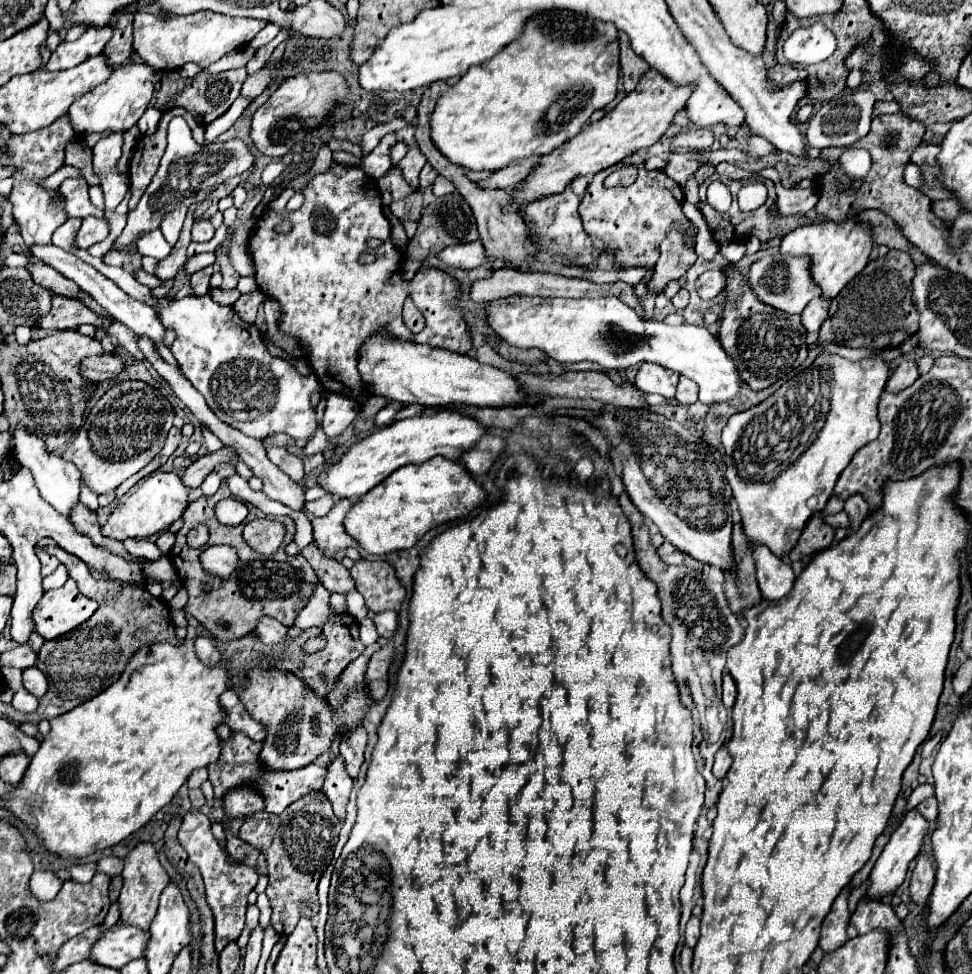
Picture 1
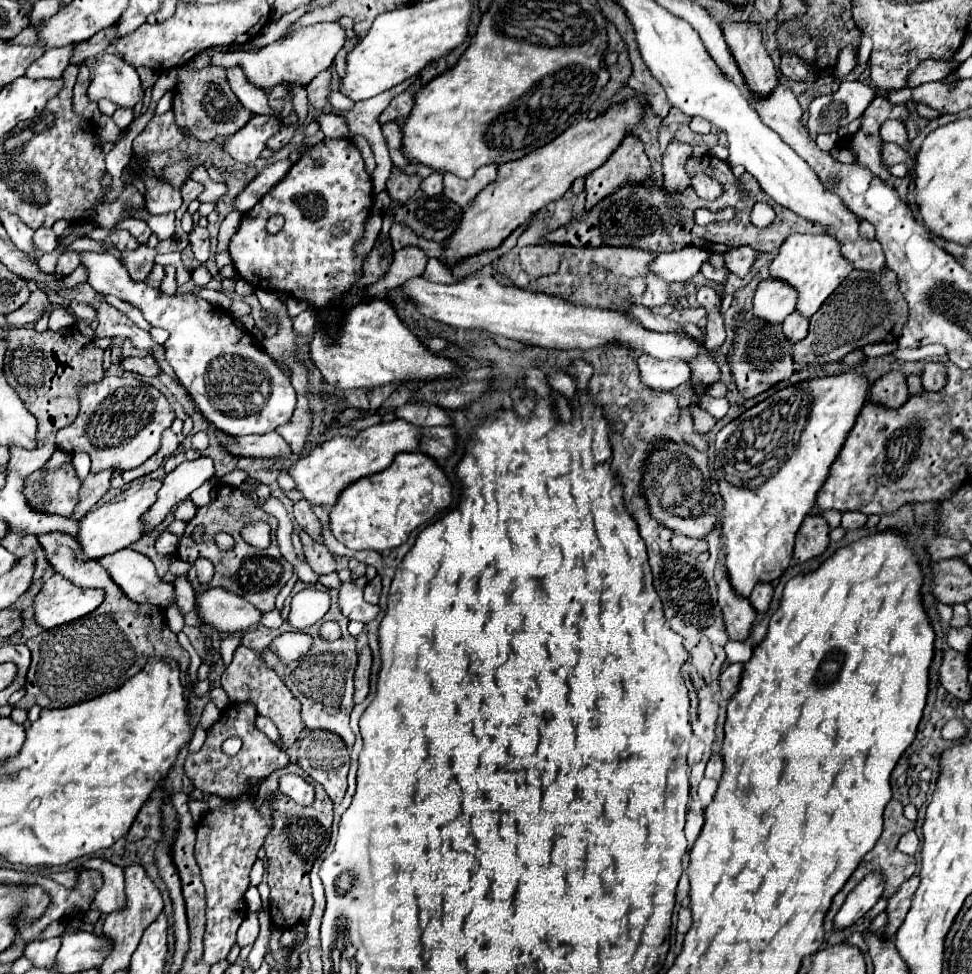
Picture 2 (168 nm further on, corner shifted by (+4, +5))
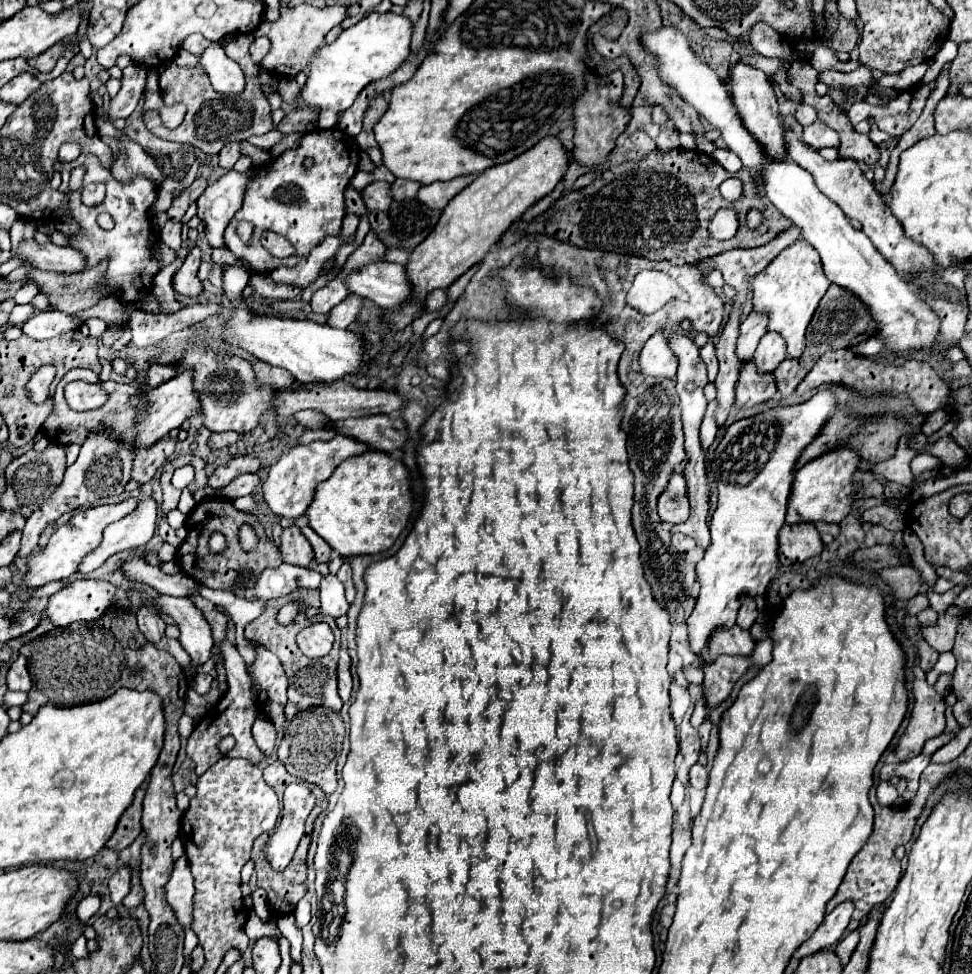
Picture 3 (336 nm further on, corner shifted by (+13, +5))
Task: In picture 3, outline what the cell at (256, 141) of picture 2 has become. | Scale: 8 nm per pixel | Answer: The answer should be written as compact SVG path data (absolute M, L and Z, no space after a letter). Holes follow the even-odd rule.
M229 142L219 152L219 166L231 170L233 164L239 160L239 156L241 156L241 142Z

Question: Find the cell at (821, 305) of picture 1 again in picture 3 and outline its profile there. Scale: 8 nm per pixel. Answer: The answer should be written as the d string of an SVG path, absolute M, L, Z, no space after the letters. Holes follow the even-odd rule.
M767 332L757 350L755 350L755 364L757 364L757 370L759 372L773 372L775 366L787 356L787 350L785 350L785 338L781 338L777 332Z

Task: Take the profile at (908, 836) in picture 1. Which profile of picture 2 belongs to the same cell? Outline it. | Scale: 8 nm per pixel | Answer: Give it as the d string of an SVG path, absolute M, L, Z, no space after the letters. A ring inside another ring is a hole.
M868 874L862 884L858 884L846 898L840 912L834 916L834 932L850 928L856 920L860 920L880 898L884 890L882 876Z

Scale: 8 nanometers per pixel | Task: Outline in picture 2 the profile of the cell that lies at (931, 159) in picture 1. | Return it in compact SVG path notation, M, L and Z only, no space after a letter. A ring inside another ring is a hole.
M886 120L880 128L880 136L884 142L896 142L902 148L906 148L910 144L908 136L906 136L906 128L902 126L900 120Z

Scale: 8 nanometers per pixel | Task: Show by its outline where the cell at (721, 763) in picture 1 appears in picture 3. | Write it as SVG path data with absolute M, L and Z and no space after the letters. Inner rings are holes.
M695 764L691 770L689 770L689 782L691 782L691 788L697 788L697 790L703 790L707 786L707 768L703 764Z

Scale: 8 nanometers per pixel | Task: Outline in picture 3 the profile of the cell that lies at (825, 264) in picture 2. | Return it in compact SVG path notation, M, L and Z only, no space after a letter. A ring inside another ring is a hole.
M797 240L789 248L785 248L763 272L753 278L753 308L765 310L769 314L767 330L779 332L787 340L787 356L797 358L805 350L805 330L807 324L831 286L829 278L823 272L823 264L819 252L807 242Z

